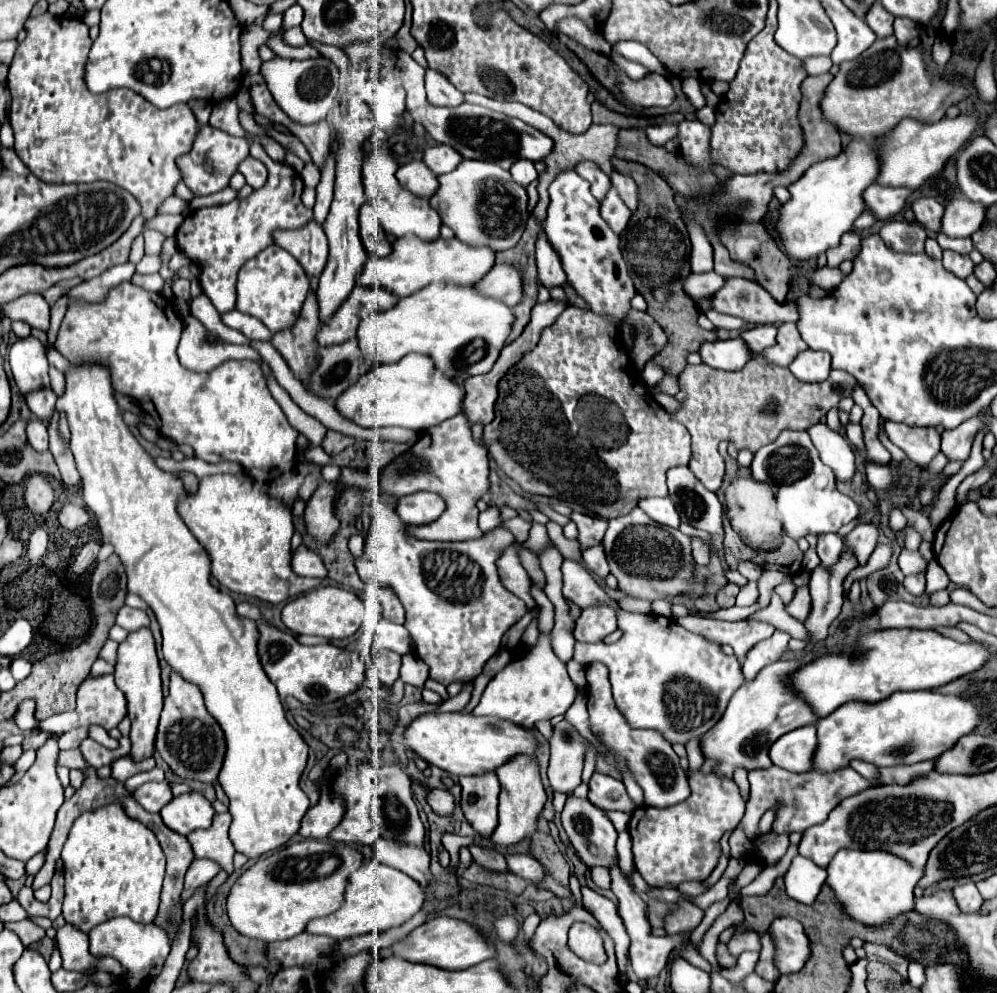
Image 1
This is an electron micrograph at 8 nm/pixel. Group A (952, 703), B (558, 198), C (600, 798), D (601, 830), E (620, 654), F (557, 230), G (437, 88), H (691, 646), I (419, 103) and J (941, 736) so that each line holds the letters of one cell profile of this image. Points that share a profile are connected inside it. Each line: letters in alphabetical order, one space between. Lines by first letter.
A J
B F
C
D
E H
G
I

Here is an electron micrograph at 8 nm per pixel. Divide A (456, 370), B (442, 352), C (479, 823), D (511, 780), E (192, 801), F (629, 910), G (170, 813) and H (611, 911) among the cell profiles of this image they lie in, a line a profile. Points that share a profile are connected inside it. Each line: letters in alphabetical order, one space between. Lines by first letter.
A B
C
D
E G
F
H

